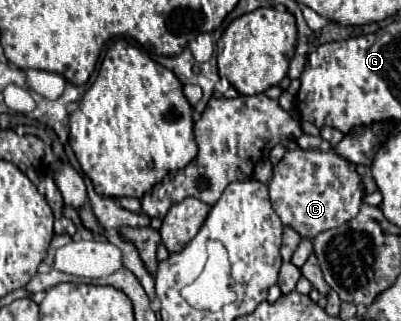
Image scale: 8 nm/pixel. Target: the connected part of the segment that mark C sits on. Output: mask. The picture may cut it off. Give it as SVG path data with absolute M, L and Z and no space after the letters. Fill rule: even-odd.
M290 150L282 162L274 166L274 176L268 184L274 212L284 226L294 228L302 238L314 238L316 234L338 228L358 214L364 198L364 188L358 172L350 162L336 152L320 150Z

